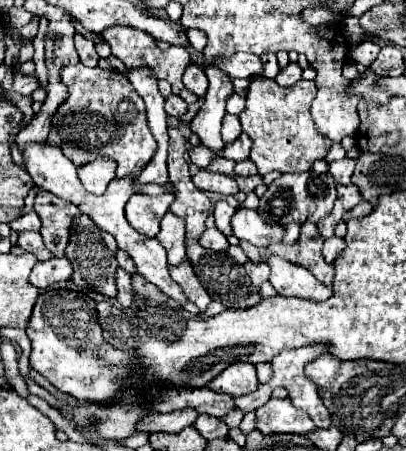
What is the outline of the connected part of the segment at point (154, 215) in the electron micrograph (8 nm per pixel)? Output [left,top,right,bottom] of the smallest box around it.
[126,193,174,237]

